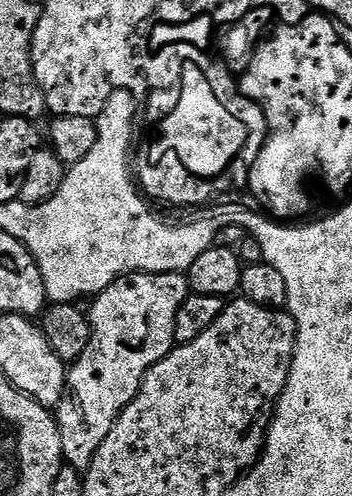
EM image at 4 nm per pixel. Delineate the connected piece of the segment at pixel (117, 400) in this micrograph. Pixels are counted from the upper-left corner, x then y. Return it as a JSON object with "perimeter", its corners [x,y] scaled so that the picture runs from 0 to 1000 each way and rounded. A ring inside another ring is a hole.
{"perimeter":[[[358,550],[324,575],[307,575],[261,601],[264,617],[247,623],[259,692],[247,692],[247,708],[236,708],[236,716],[193,738],[185,798],[156,827],[179,923],[205,944],[222,950],[253,944],[293,885],[315,877],[315,861],[327,861],[338,837],[386,804],[418,748],[491,710],[497,635],[509,635],[509,619],[540,597],[537,563],[526,550]]]}

